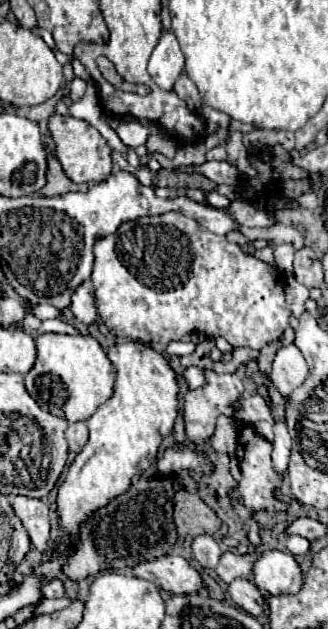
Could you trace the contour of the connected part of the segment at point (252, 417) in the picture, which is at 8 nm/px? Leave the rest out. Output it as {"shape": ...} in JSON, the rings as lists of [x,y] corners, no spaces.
{"shape":[[[253,393],[251,397],[239,401],[235,417],[243,423],[257,423],[257,421],[273,421],[269,407],[265,405],[263,397],[259,393]]]}

